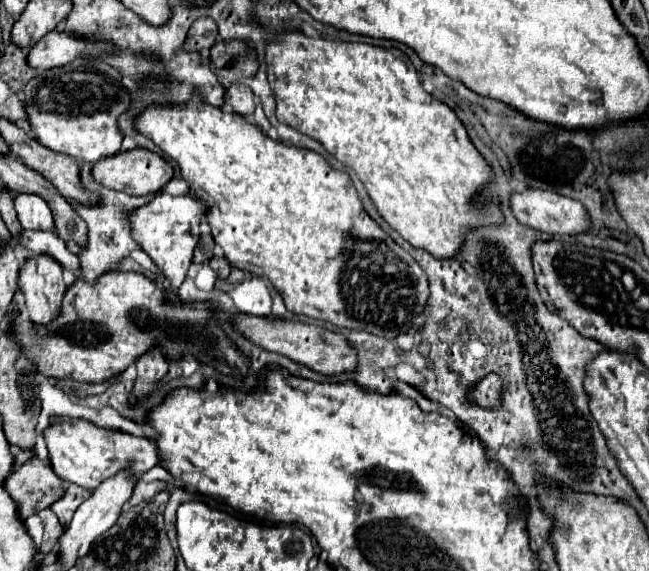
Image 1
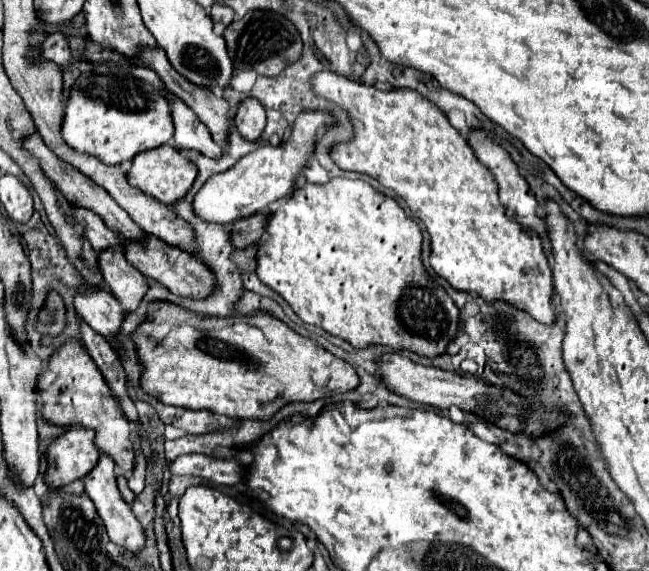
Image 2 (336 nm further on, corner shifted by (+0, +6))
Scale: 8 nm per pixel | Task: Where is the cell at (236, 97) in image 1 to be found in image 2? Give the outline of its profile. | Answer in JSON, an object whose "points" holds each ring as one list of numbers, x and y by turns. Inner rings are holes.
{"points":[[245,98,239,102,235,114,235,126,245,140,257,140,265,128,265,108,255,98]]}

